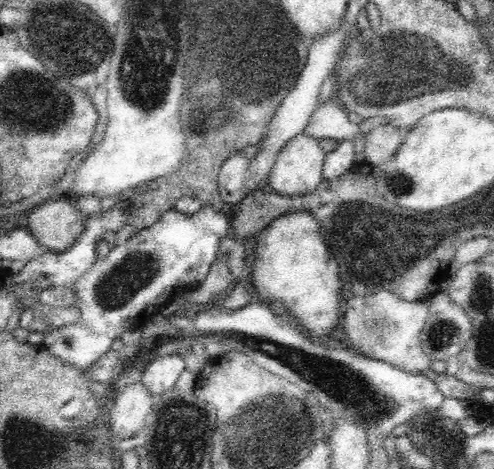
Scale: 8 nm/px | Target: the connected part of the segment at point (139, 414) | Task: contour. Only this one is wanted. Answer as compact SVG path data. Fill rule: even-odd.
M140 382L126 386L115 398L108 411L108 423L113 440L134 438L146 426L147 416L152 412L150 394Z

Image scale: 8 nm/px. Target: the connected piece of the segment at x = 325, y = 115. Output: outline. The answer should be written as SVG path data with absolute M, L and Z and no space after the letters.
M326 101L318 104L312 113L310 122L304 128L304 135L322 138L332 138L336 141L348 141L361 136L359 126L350 122L348 111L339 104Z

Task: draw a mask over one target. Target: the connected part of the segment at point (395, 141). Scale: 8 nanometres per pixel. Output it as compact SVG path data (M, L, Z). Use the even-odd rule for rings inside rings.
M375 121L374 128L365 134L366 157L365 163L374 168L380 168L386 164L400 148L403 142L404 132L398 127L383 121Z

